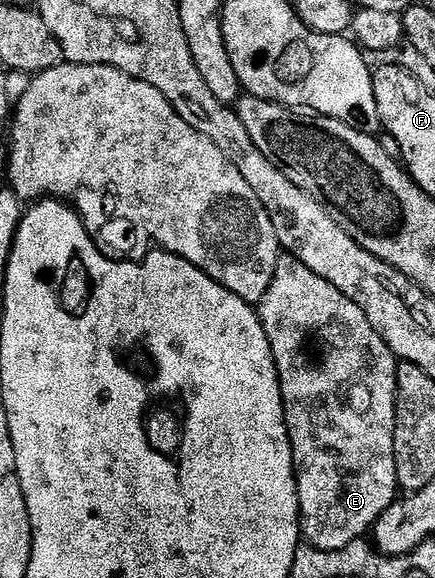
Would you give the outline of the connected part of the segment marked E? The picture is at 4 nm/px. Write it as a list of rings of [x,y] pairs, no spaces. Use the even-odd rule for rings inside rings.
[[[280,255],[279,265],[273,274],[273,282],[269,286],[269,290],[265,290],[263,299],[257,305],[257,311],[259,321],[263,324],[265,334],[269,338],[273,358],[277,362],[287,429],[291,439],[291,449],[295,455],[295,471],[300,477],[319,476],[319,508],[323,511],[323,516],[315,516],[315,496],[313,493],[307,492],[307,490],[299,493],[302,539],[308,545],[323,551],[341,550],[342,547],[349,546],[354,540],[364,539],[381,518],[381,514],[385,514],[387,507],[395,503],[397,493],[400,491],[397,462],[395,461],[395,411],[397,410],[395,399],[397,398],[397,370],[400,361],[391,353],[391,348],[381,338],[381,334],[377,334],[373,322],[369,322],[369,318],[365,318],[365,310],[361,310],[361,306],[357,306],[357,302],[353,302],[348,296],[341,294],[341,290],[337,290],[337,286],[333,286],[329,282],[325,282],[325,278],[313,274],[313,270],[309,270],[309,266],[302,264],[296,256]],[[287,268],[291,268],[291,304],[287,304]],[[311,348],[319,348],[319,364],[315,364],[315,360],[311,360]]]

